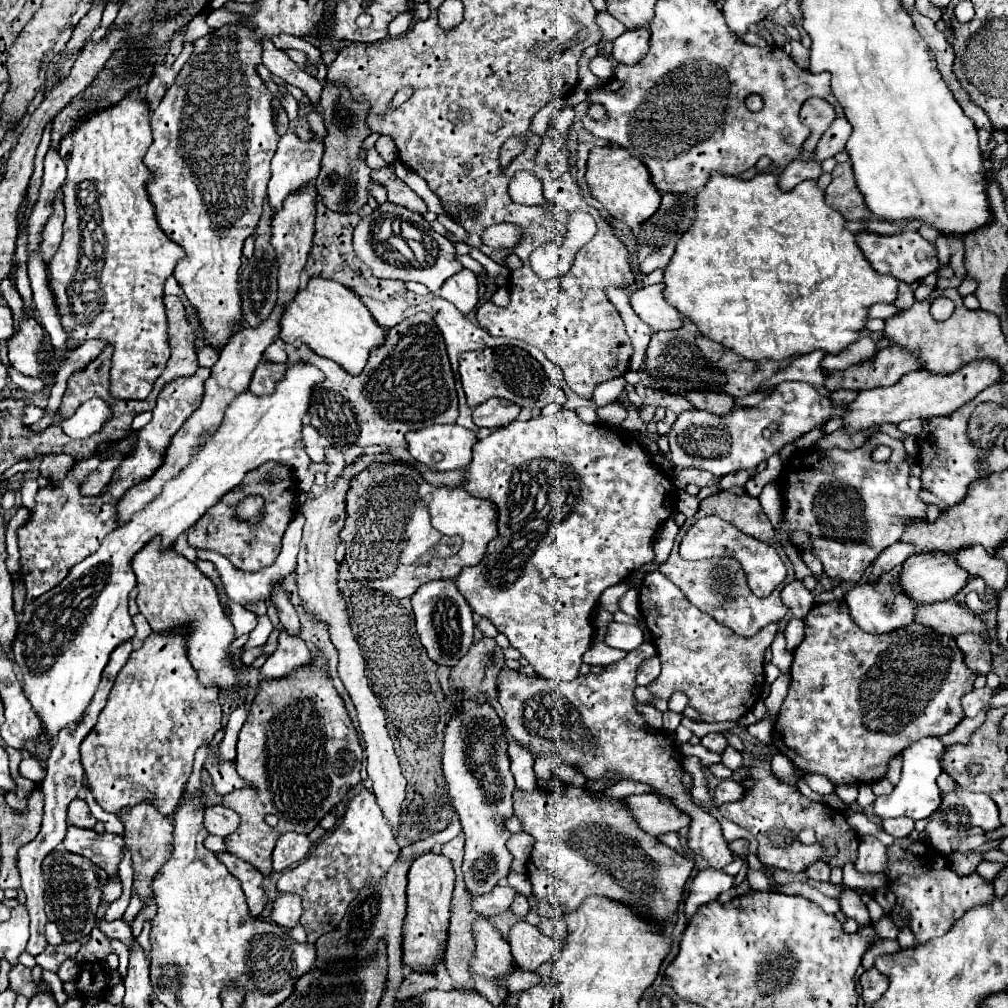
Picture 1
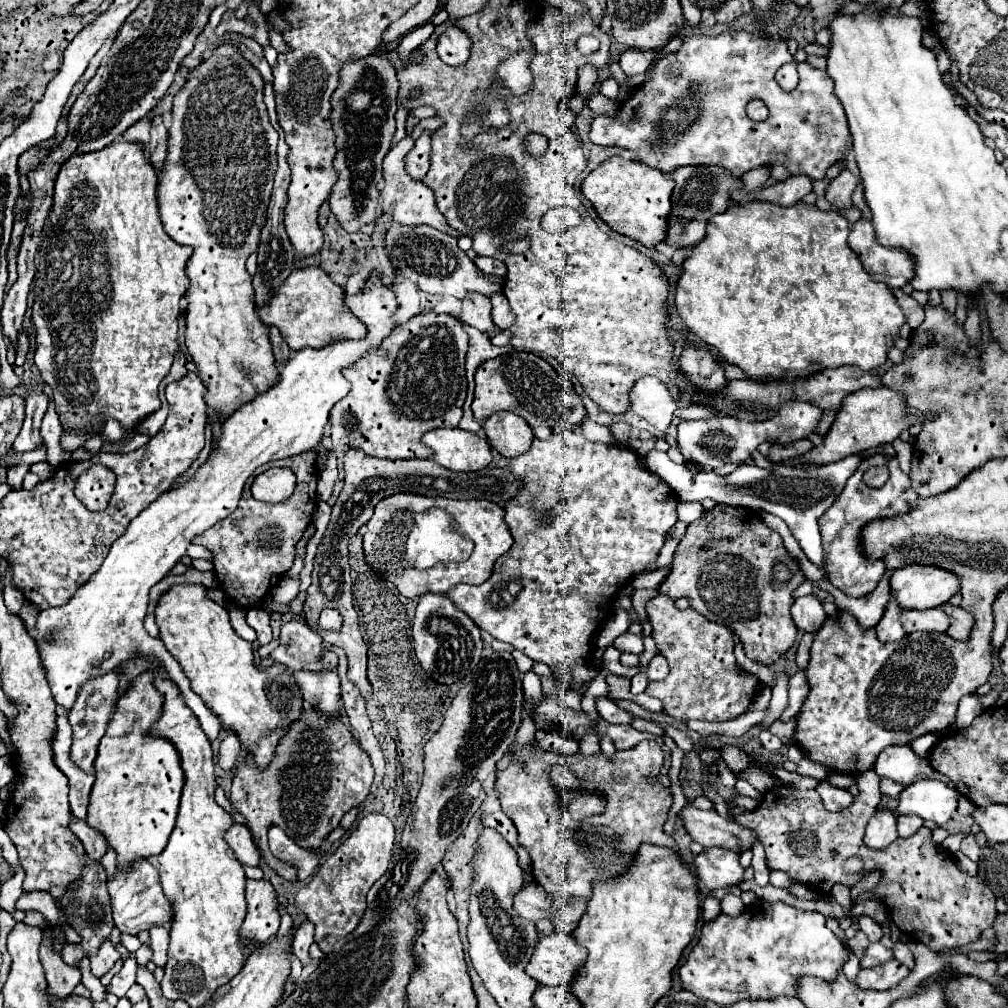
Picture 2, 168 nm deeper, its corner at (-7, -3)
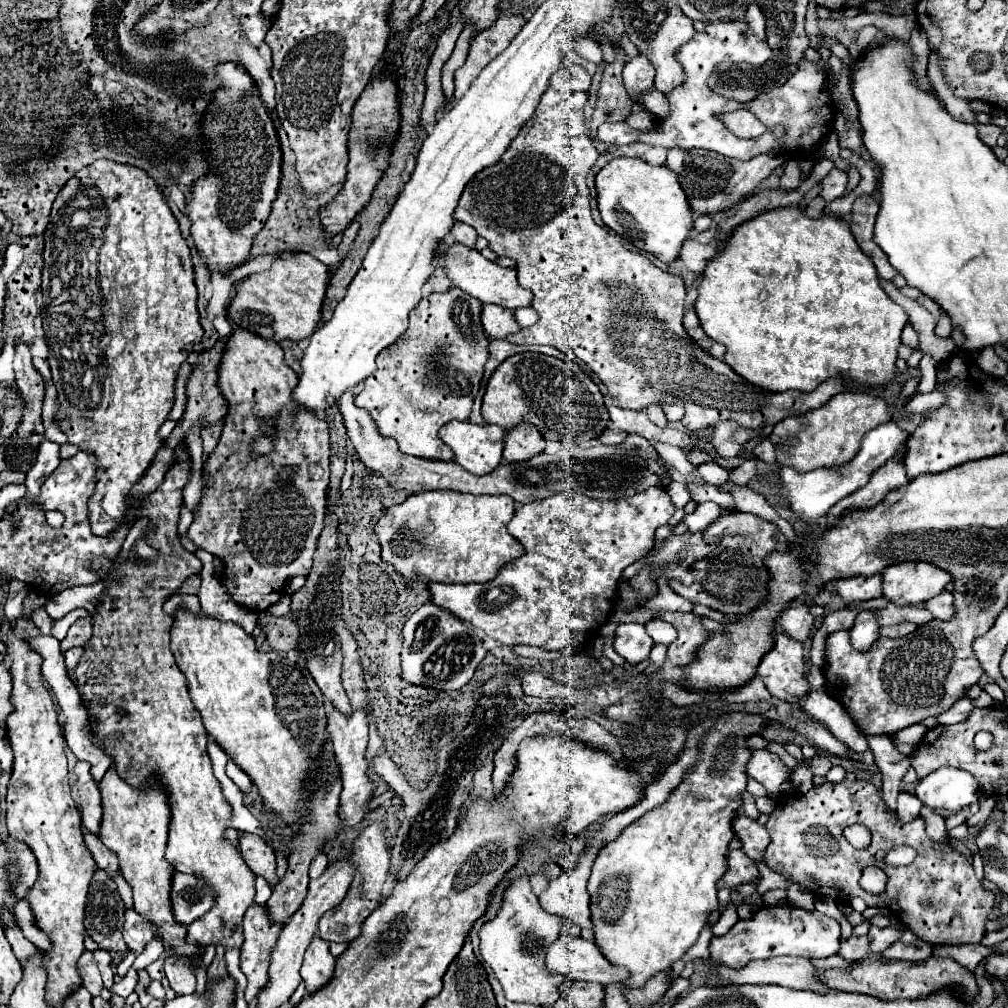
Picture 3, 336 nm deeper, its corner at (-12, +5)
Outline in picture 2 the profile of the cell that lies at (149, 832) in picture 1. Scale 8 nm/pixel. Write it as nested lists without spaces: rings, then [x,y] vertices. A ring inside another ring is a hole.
[[[153,927],[149,933],[151,933],[151,949],[153,949],[151,961],[157,967],[165,967],[167,947],[169,947],[169,927]]]

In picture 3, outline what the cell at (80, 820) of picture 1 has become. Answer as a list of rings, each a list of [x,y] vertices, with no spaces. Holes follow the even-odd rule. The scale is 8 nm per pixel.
[[[90,831],[84,833],[84,845],[92,851],[92,857],[94,857],[96,865],[98,865],[100,869],[104,869],[110,877],[118,871],[118,857],[116,857],[116,853],[110,851],[110,849],[100,841],[98,835],[94,835],[94,833],[90,833]]]

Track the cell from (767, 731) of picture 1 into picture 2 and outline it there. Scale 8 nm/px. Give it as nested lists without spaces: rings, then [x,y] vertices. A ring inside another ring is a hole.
[[[754,763],[744,773],[735,776],[748,780],[749,783],[762,794],[770,791],[775,786],[772,776],[762,771],[758,766],[754,766]]]

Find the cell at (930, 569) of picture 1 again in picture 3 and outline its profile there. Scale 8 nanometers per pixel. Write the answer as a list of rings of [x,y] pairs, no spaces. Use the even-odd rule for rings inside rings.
[[[926,561],[890,565],[884,573],[884,595],[896,605],[922,605],[940,595],[952,575]]]

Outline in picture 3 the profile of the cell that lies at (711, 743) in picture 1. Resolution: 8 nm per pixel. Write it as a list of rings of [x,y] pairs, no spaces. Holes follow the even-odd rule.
[[[756,749],[750,753],[750,759],[746,763],[746,773],[766,787],[768,797],[776,797],[778,787],[784,783],[788,775],[788,769],[778,755],[766,749]]]

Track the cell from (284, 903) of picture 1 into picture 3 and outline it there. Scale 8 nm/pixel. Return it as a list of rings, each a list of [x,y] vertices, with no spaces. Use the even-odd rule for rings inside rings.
[[[314,935],[306,949],[304,965],[300,971],[302,979],[306,981],[306,989],[316,991],[326,981],[330,981],[330,977],[334,973],[334,963],[336,963],[336,959],[330,955],[328,943],[322,941],[318,935]]]

